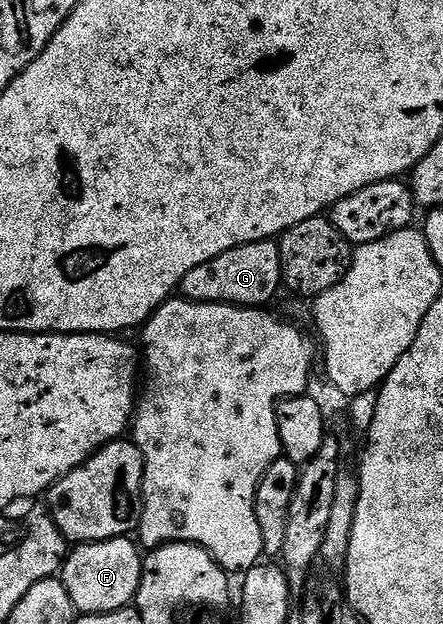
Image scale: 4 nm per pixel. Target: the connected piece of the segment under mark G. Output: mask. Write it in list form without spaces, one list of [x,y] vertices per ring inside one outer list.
[[[267,240],[253,242],[232,248],[200,268],[192,268],[184,276],[180,287],[181,297],[190,302],[219,302],[229,306],[253,306],[266,308],[278,294],[282,281],[282,257],[278,251],[278,242]]]

